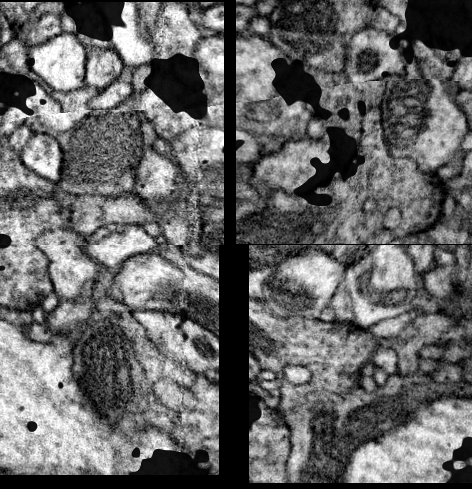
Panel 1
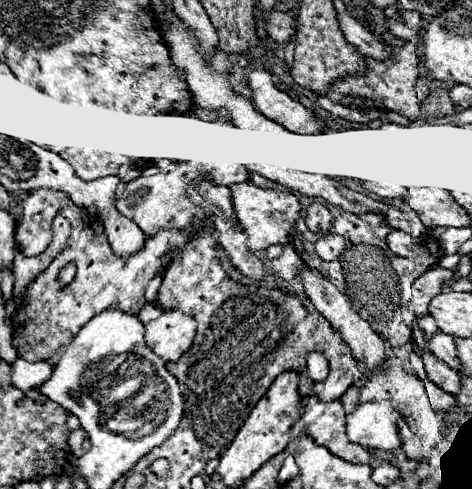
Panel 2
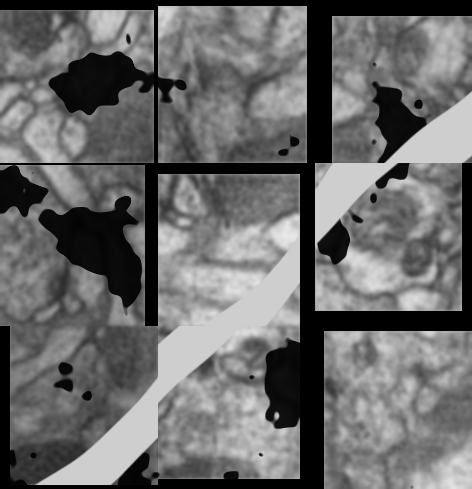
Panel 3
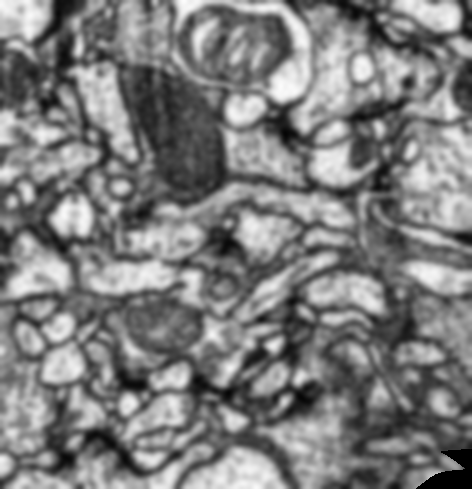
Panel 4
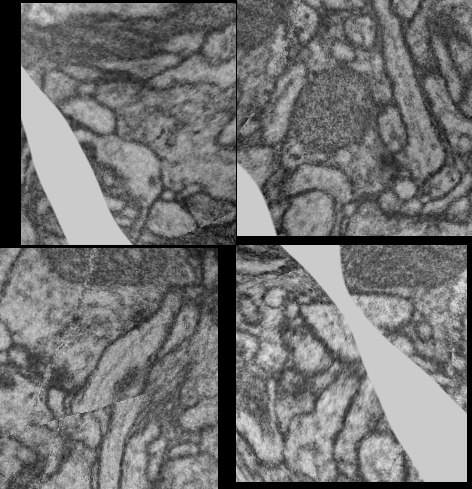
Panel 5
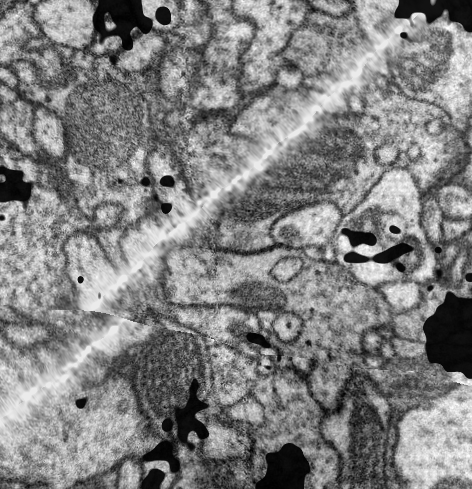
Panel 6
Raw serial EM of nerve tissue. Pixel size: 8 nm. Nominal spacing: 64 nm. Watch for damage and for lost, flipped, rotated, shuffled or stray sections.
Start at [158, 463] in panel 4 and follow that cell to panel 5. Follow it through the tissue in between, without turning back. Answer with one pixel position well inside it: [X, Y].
[459, 210]

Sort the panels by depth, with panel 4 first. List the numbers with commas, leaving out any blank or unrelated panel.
4, 2, 5, 3, 6, 1

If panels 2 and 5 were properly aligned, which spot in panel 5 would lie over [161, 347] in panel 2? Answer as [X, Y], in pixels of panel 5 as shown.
[155, 217]

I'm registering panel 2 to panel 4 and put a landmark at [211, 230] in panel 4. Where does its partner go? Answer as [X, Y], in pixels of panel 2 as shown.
[289, 261]

